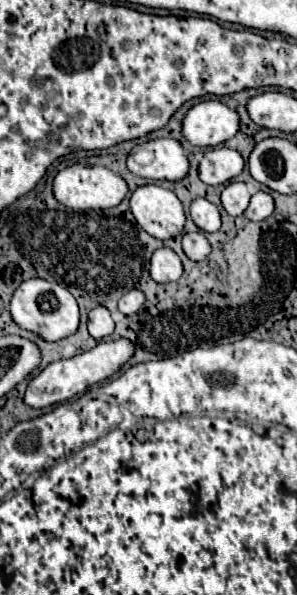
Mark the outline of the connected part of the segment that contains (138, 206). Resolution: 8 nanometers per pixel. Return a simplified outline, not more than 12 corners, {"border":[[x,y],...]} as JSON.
{"border":[[139,186],[129,198],[137,224],[159,240],[185,224],[183,204],[167,188]]}

